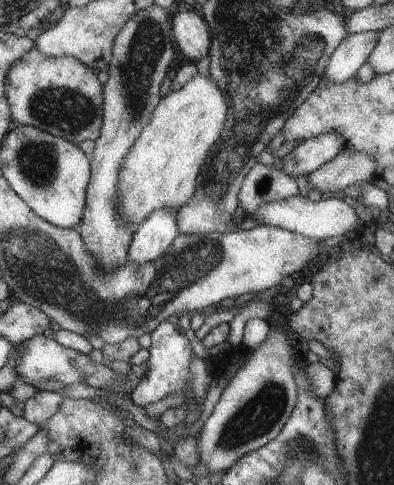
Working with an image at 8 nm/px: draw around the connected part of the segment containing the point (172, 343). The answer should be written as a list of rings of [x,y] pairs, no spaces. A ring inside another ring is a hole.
[[[173,319],[159,323],[159,326],[151,331],[150,355],[146,362],[149,365],[149,371],[146,380],[141,381],[131,393],[133,404],[145,407],[159,402],[169,395],[183,394],[183,385],[191,382],[192,375],[189,372],[189,365],[195,355],[190,341],[181,327]]]

